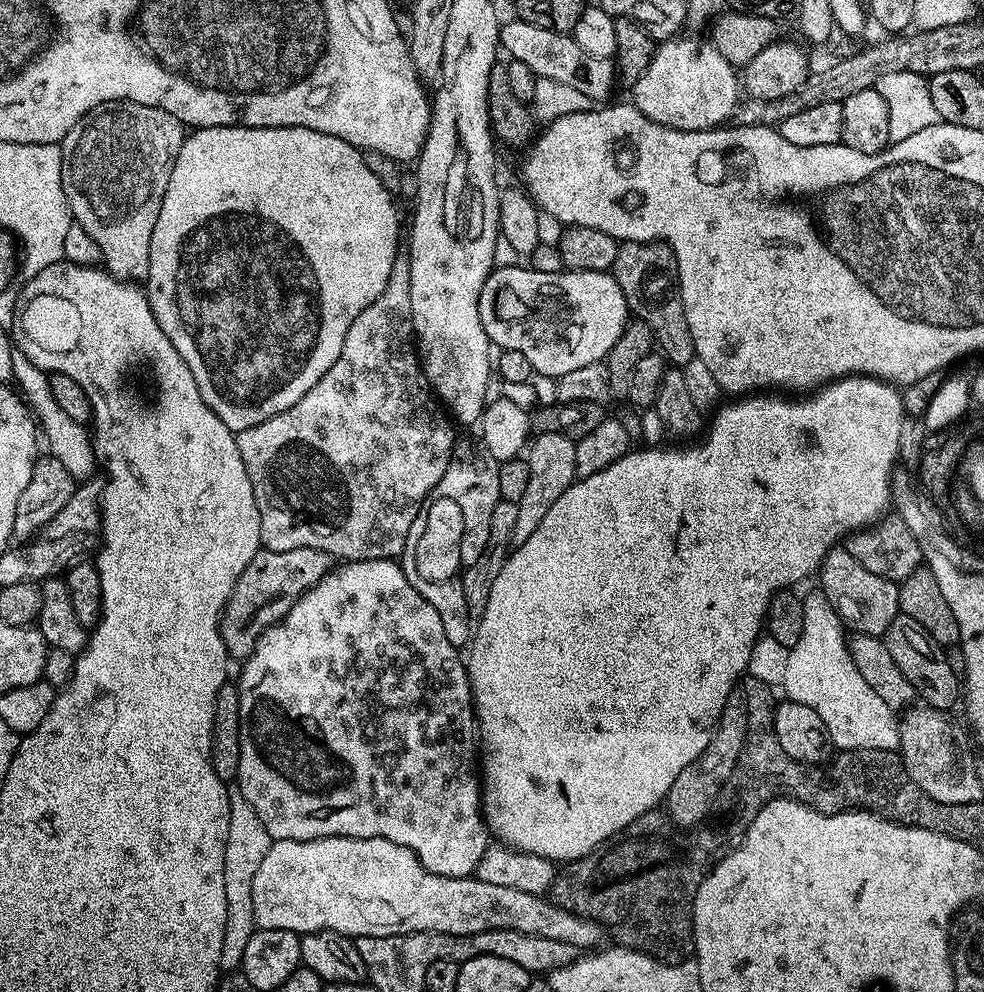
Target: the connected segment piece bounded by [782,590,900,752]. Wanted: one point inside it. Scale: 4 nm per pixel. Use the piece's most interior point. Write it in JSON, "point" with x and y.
{"point":[820,672]}

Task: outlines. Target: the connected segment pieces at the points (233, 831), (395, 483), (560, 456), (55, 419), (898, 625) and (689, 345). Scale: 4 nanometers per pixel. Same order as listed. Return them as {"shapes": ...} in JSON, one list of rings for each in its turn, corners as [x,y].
{"shapes":[[[[229,787],[230,798],[230,830],[226,834],[226,854],[224,855],[224,877],[226,878],[226,934],[222,938],[220,963],[225,969],[236,970],[241,967],[246,946],[250,938],[258,931],[254,918],[254,902],[252,901],[252,883],[254,874],[258,874],[258,865],[266,858],[266,850],[270,850],[273,838],[258,822],[258,814],[240,794],[239,787]]],[[[400,254],[397,255],[390,270],[386,290],[382,290],[382,294],[378,294],[378,298],[374,298],[374,302],[370,302],[370,306],[366,306],[366,310],[358,314],[358,318],[354,318],[350,330],[346,330],[346,338],[342,342],[342,350],[334,366],[330,366],[330,370],[326,370],[326,374],[322,374],[322,378],[318,378],[318,382],[314,382],[314,386],[310,386],[308,393],[298,398],[294,406],[266,418],[261,424],[255,424],[236,433],[238,454],[242,454],[242,462],[246,466],[246,474],[250,474],[250,486],[254,486],[254,498],[258,502],[261,545],[270,552],[313,548],[322,550],[333,558],[341,556],[339,559],[344,562],[396,560],[403,557],[411,523],[414,522],[420,508],[425,507],[426,501],[435,493],[442,474],[446,474],[446,466],[452,457],[452,447],[458,439],[457,433],[452,433],[452,426],[454,427],[454,424],[449,413],[438,403],[424,376],[422,360],[414,343],[410,310],[410,262],[407,255]]],[[[563,432],[539,434],[531,441],[526,452],[526,459],[530,466],[530,483],[526,485],[526,491],[522,494],[520,501],[516,503],[518,522],[512,531],[513,545],[526,542],[526,538],[530,538],[530,534],[534,534],[534,530],[538,530],[542,518],[546,518],[546,510],[550,510],[550,506],[554,506],[554,502],[558,502],[558,498],[562,498],[562,494],[571,486],[572,481],[577,479],[574,466],[575,449],[576,440],[564,435]]],[[[16,350],[12,354],[12,380],[19,395],[26,401],[34,415],[43,439],[44,436],[48,439],[47,451],[54,458],[58,458],[58,462],[62,462],[62,466],[66,466],[66,470],[77,481],[87,481],[93,475],[92,464],[94,465],[94,448],[90,443],[89,429],[87,427],[84,429],[80,425],[83,423],[77,417],[66,414],[66,410],[62,410],[62,406],[58,406],[52,393],[49,373],[34,366],[34,362],[30,362],[30,358],[26,358],[26,354]]],[[[903,614],[898,615],[888,627],[886,643],[898,670],[902,670],[902,674],[906,674],[906,678],[910,678],[910,686],[914,686],[917,697],[927,707],[952,710],[948,708],[955,706],[956,699],[958,701],[961,699],[962,680],[950,670],[950,665],[940,645],[924,633],[922,626],[918,626],[918,622],[914,622],[914,618]]],[[[621,243],[610,271],[618,286],[622,286],[622,294],[626,294],[629,313],[652,327],[655,347],[665,361],[672,366],[683,366],[697,359],[694,338],[680,297],[680,281],[676,278],[676,259],[667,243]]]]}

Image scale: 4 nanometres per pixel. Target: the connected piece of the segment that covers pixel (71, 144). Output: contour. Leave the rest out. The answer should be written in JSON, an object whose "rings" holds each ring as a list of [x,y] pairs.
{"rings":[[[115,100],[114,102],[106,102],[105,104],[99,104],[96,108],[91,108],[64,135],[62,141],[62,186],[66,190],[66,198],[72,211],[72,219],[82,226],[82,230],[86,230],[86,234],[90,234],[90,238],[94,238],[94,242],[98,242],[98,250],[102,250],[103,267],[117,280],[140,282],[148,275],[150,238],[154,238],[154,222],[158,222],[158,210],[162,210],[162,198],[166,194],[166,186],[170,182],[170,170],[178,158],[178,150],[184,145],[185,135],[185,125],[181,124],[178,118],[174,118],[174,114],[154,106],[135,104],[129,100]]]}

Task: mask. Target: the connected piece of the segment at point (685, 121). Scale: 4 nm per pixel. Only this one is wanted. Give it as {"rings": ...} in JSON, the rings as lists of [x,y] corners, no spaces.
{"rings":[[[677,34],[661,43],[646,74],[631,85],[631,103],[636,105],[646,118],[658,122],[667,128],[676,128],[680,132],[707,132],[709,128],[727,125],[736,115],[736,109],[742,103],[742,80],[737,69],[732,67],[722,54],[707,39],[695,40],[692,36]]]}

